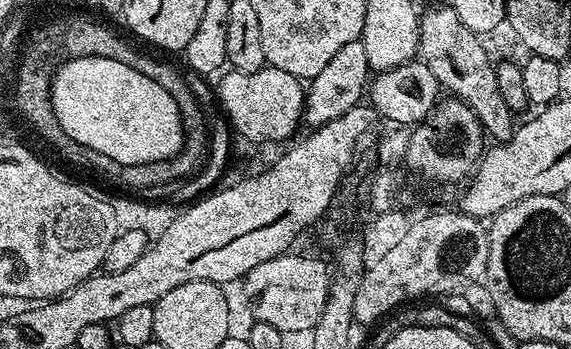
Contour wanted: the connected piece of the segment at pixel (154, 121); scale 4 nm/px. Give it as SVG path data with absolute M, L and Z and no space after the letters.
M71 58L57 70L56 77L52 79L52 107L56 119L60 121L60 129L66 131L75 142L110 156L110 160L121 166L164 162L184 149L182 107L174 100L174 96L170 96L162 84L154 84L150 76L142 76L142 72L118 60Z

